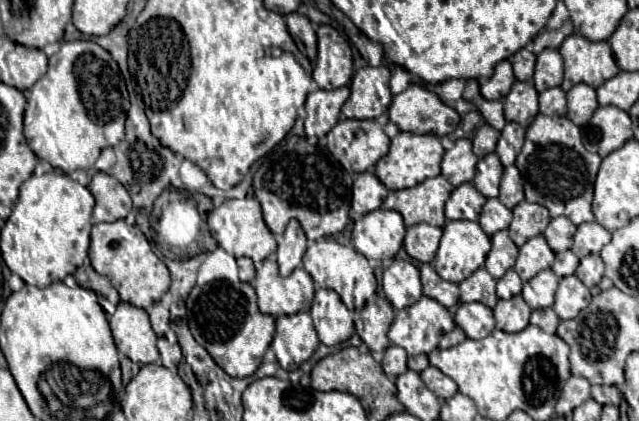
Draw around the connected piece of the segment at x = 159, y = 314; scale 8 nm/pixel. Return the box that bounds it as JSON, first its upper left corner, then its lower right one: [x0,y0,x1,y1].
[149,303,177,343]

